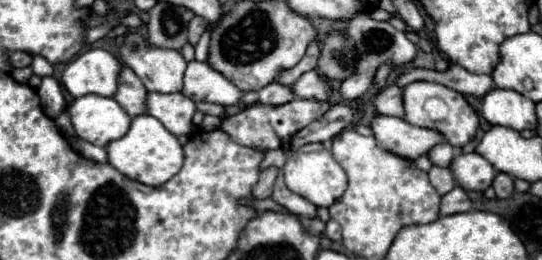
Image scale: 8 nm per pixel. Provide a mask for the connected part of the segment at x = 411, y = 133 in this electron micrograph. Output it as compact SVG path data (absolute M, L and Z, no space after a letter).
M395 116L373 118L371 130L381 148L385 148L397 156L409 158L409 160L429 154L431 148L445 142L443 134L439 134L437 130L411 126L409 122L395 118Z

